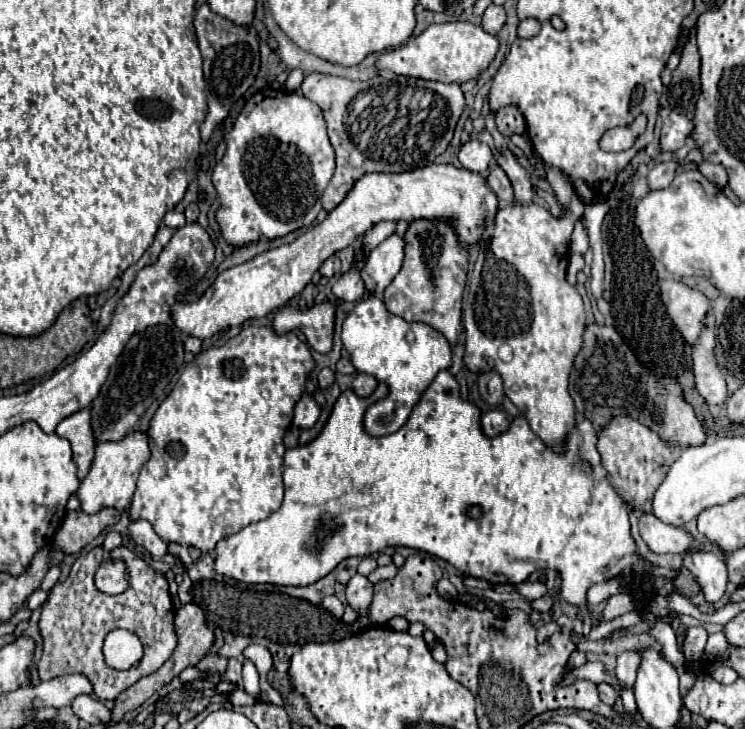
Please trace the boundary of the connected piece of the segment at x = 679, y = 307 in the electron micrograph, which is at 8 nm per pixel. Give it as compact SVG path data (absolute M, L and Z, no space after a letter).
M673 278L661 282L661 300L675 328L689 344L695 344L701 332L701 320L709 310L709 298L703 292Z

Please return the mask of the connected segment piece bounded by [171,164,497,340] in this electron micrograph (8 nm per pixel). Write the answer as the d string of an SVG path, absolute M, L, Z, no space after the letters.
M427 164L401 174L365 174L353 184L345 200L333 208L321 224L301 234L295 242L267 250L241 266L221 272L197 302L175 302L171 314L173 324L187 336L205 340L221 330L241 326L251 318L267 316L269 312L283 308L293 296L301 294L311 282L313 274L331 254L351 246L377 222L449 218L457 228L461 244L471 246L479 242L489 218L495 218L495 212L497 196L487 186L485 178L465 168L455 168L451 164Z

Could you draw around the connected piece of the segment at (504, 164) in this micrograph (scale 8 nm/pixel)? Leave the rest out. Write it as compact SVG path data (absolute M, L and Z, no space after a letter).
M501 152L497 156L497 164L505 170L505 174L511 180L511 186L515 190L515 202L531 202L531 198L535 196L535 190L531 186L529 174L525 172L525 168L515 160L515 156L511 152Z

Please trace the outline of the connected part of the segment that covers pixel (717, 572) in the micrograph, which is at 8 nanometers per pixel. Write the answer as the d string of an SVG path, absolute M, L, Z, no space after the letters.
M687 552L683 556L683 566L695 576L705 602L715 604L723 598L727 586L727 570L721 558L713 552Z

